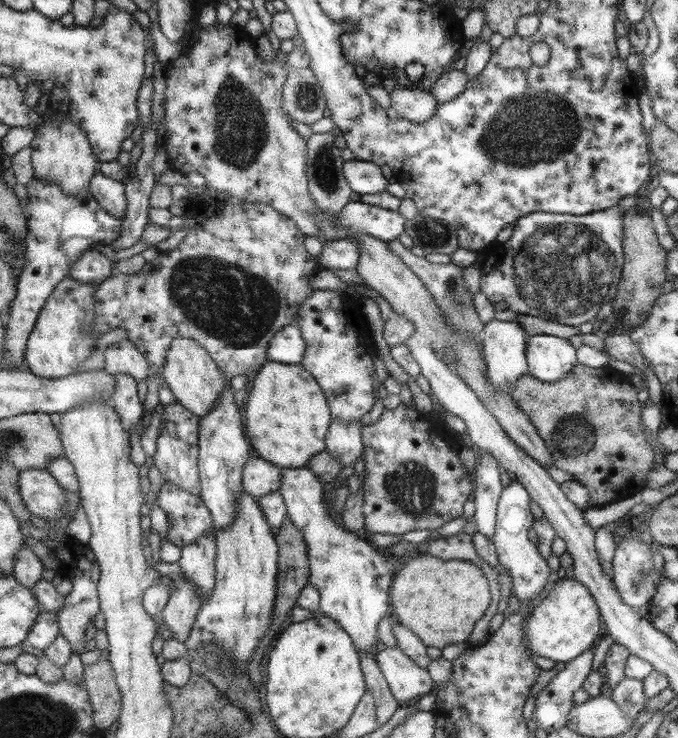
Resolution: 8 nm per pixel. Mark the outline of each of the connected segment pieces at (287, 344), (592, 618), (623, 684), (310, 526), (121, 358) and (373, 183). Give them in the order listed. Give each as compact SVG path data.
M285 325L270 341L267 361L299 365L304 352L306 352L306 343L299 327Z
M570 574L558 580L546 597L537 605L527 620L526 637L529 642L529 652L549 658L553 662L573 661L579 654L585 653L587 648L599 636L601 622L599 622L596 600L583 583L574 579Z
M625 676L611 690L610 698L626 718L636 718L647 700L642 689L642 680Z
M304 466L299 468L282 468L279 469L280 472L280 481L278 494L281 496L283 500L283 505L286 507L286 516L291 519L291 522L301 531L301 534L304 538L304 543L307 551L307 560L308 560L308 584L314 586L318 590L319 602L318 602L318 612L322 613L323 616L327 618L332 618L346 633L350 636L351 643L354 644L355 649L358 652L369 652L375 654L377 648L380 646L377 640L377 624L379 624L379 620L383 617L391 617L390 612L390 584L393 580L393 576L396 570L399 568L399 564L403 562L405 559L397 558L394 556L379 556L370 545L368 545L365 540L359 540L357 536L353 536L348 530L345 530L342 527L342 524L333 524L333 520L329 518L329 514L327 514L327 510L323 508L325 504L323 504L323 486L319 484L317 478L315 478L314 474L311 474L310 470L307 470Z
M128 339L107 345L101 356L105 358L106 374L129 375L136 383L147 380L147 371L151 370L143 354Z
M358 159L347 160L342 166L342 173L350 183L351 190L359 195L377 194L391 181L381 175L381 170L375 164Z

